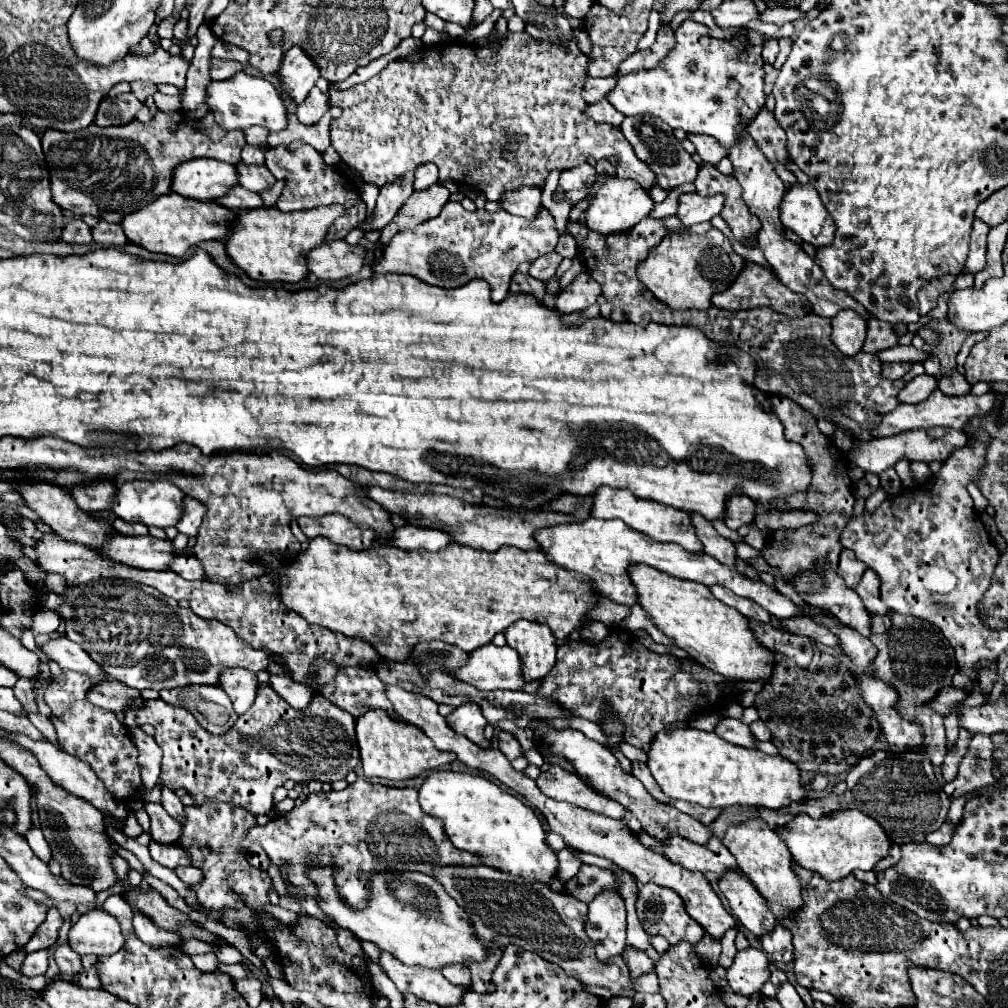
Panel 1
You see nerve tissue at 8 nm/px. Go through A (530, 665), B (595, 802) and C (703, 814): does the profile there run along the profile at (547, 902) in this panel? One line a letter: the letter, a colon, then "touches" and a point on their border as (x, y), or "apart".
A: apart
B: apart
C: apart

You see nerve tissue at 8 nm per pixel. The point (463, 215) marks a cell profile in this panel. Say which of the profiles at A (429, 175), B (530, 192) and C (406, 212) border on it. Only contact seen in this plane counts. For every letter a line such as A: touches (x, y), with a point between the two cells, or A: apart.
A: apart
B: touches (521, 215)
C: touches (417, 224)

